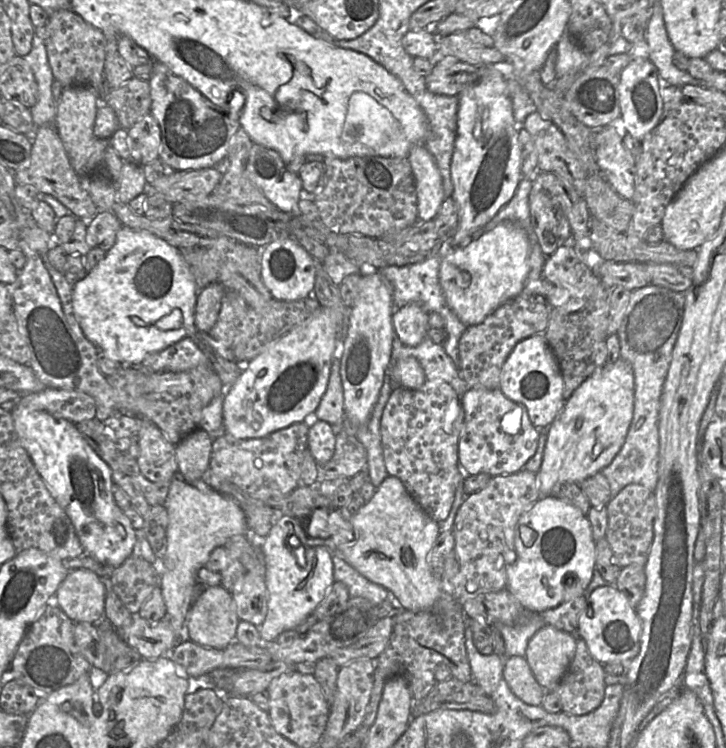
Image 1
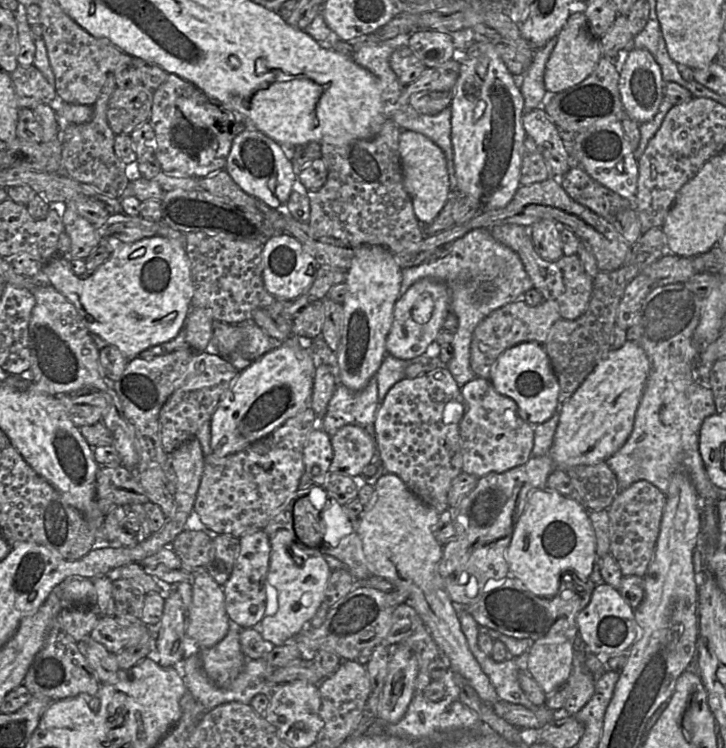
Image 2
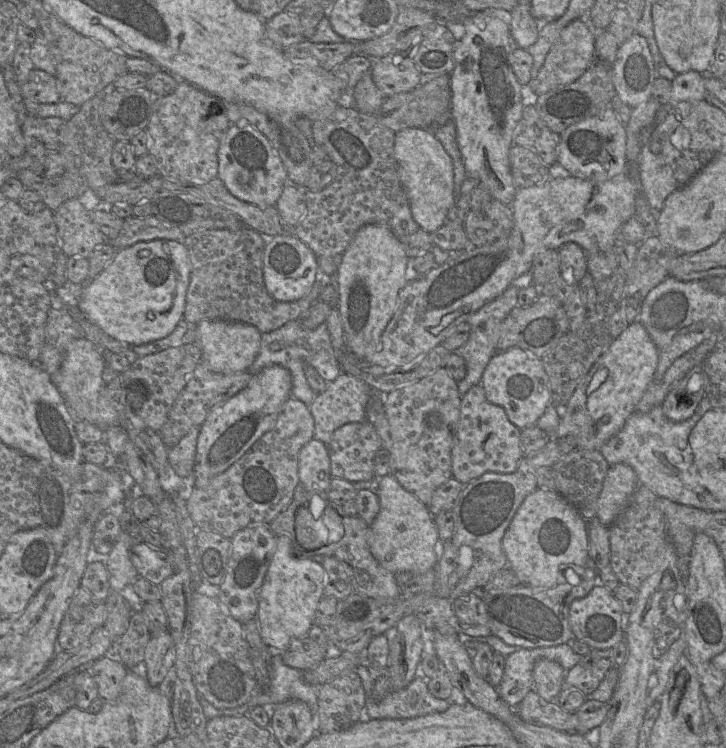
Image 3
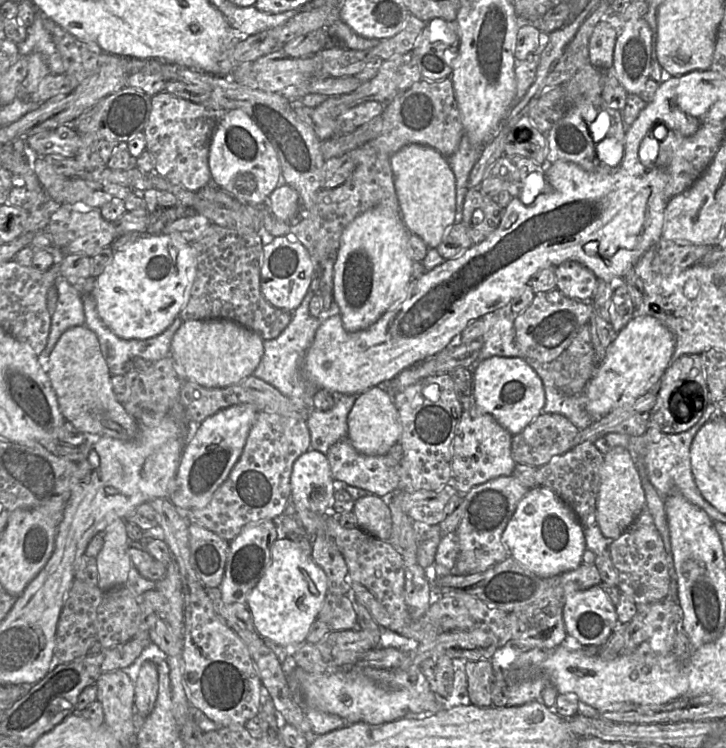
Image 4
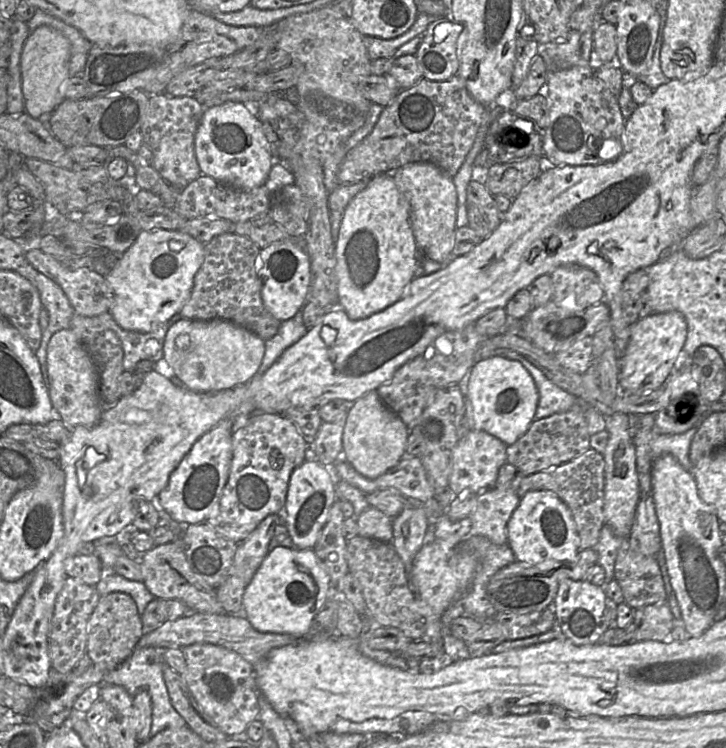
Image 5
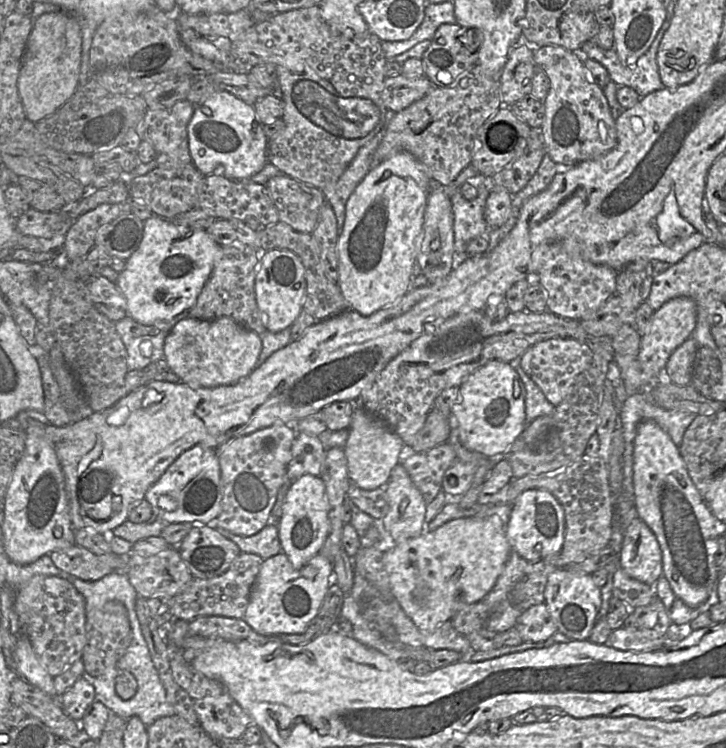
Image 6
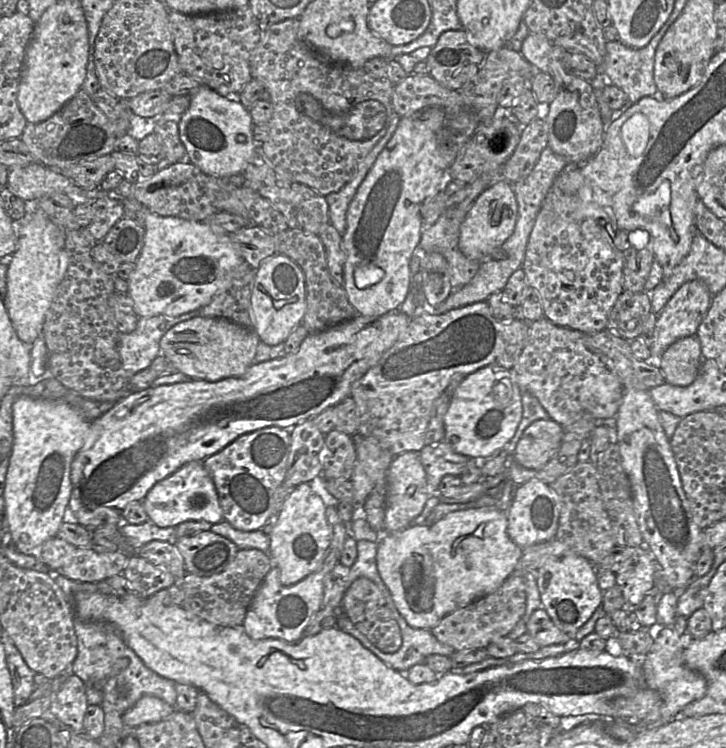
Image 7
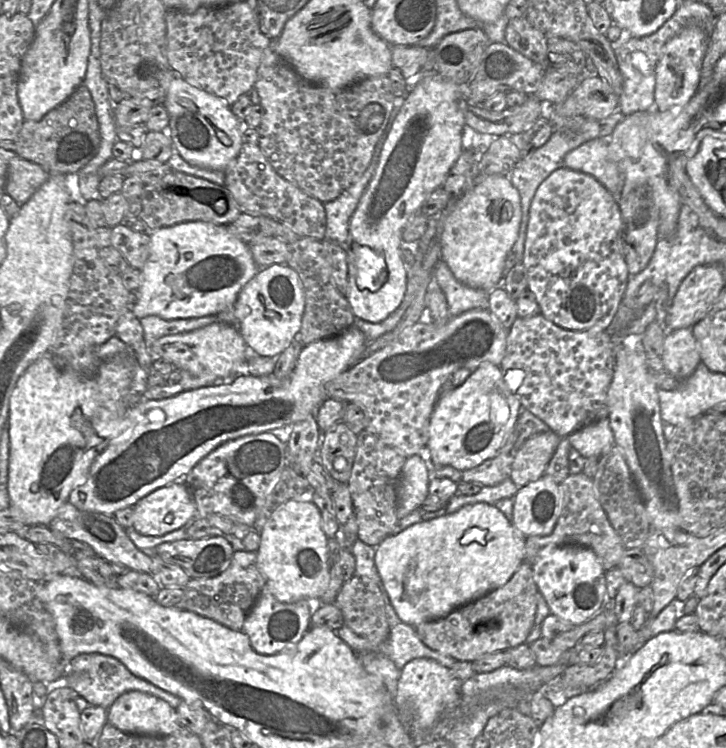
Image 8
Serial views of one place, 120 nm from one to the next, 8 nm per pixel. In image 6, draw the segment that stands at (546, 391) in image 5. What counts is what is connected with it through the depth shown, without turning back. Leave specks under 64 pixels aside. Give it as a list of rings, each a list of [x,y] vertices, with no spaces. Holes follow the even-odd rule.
[[[521,357],[509,361],[525,387],[525,423],[526,425],[539,416],[552,416],[555,406],[547,400],[542,390],[525,373],[520,365]]]

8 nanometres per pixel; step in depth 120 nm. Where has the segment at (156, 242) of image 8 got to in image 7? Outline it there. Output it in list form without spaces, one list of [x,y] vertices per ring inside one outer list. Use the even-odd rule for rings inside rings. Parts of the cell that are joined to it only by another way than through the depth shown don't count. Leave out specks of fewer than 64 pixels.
[[[148,213],[144,244],[128,279],[128,296],[138,317],[176,317],[207,305],[228,273],[243,257],[227,235],[218,235],[202,221]]]

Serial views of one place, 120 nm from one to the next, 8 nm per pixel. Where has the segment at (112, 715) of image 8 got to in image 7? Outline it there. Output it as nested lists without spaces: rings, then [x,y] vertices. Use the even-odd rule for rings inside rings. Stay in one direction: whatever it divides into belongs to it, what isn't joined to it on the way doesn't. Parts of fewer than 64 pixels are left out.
[[[145,695],[122,715],[126,727],[137,727],[144,723],[156,723],[175,712],[176,707],[170,706],[158,697]]]

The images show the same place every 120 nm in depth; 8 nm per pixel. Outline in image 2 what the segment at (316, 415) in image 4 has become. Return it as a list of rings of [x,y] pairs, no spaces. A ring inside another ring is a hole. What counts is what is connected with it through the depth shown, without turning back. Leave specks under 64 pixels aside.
[[[375,376],[360,391],[353,391],[338,383],[326,413],[318,420],[317,425],[331,437],[343,426],[355,425],[375,439],[374,421],[378,408],[378,386]]]

